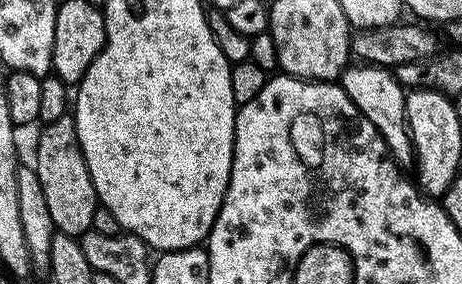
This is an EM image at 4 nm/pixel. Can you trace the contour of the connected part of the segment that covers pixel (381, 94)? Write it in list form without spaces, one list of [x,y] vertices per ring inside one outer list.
[[[350,65],[341,74],[339,82],[347,93],[347,97],[351,97],[351,101],[359,109],[359,113],[363,113],[363,117],[367,117],[367,121],[371,121],[371,125],[375,125],[375,129],[379,129],[389,150],[389,155],[397,162],[398,167],[412,168],[415,163],[415,152],[413,139],[409,136],[409,122],[405,120],[407,91],[406,88],[399,85],[392,70],[372,65]]]

